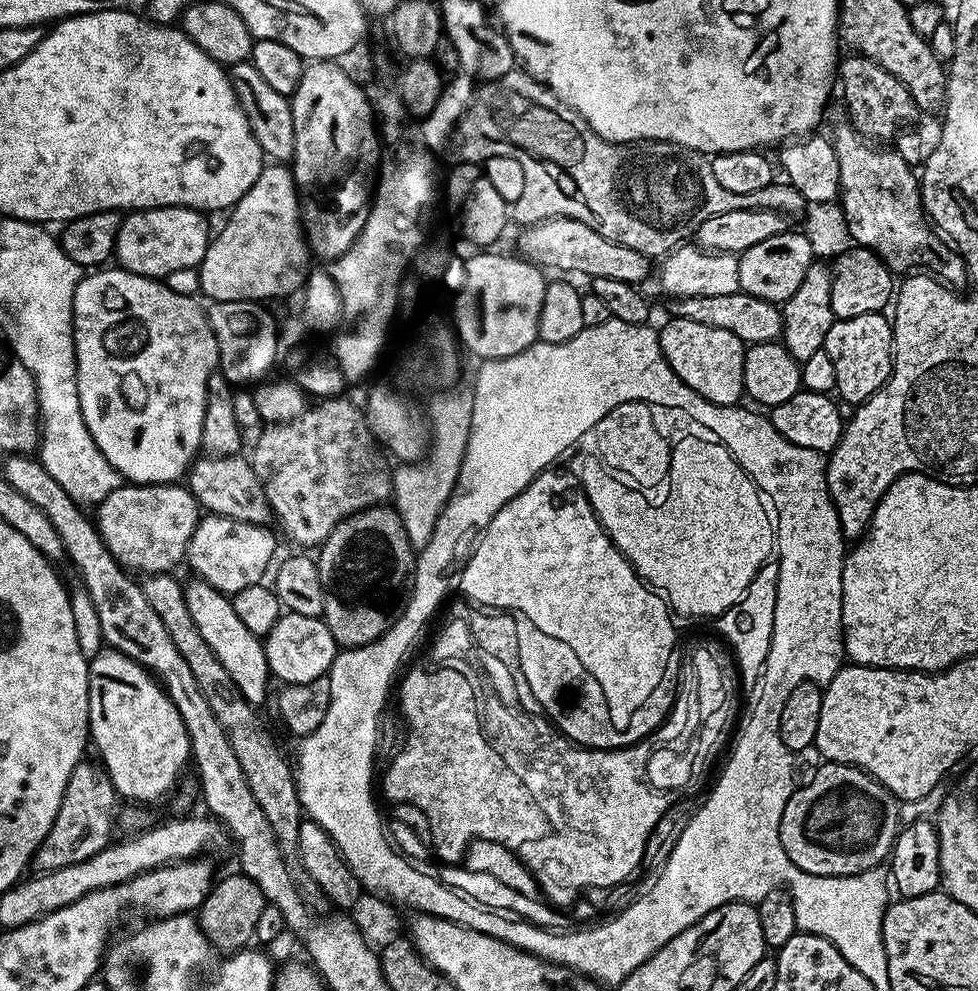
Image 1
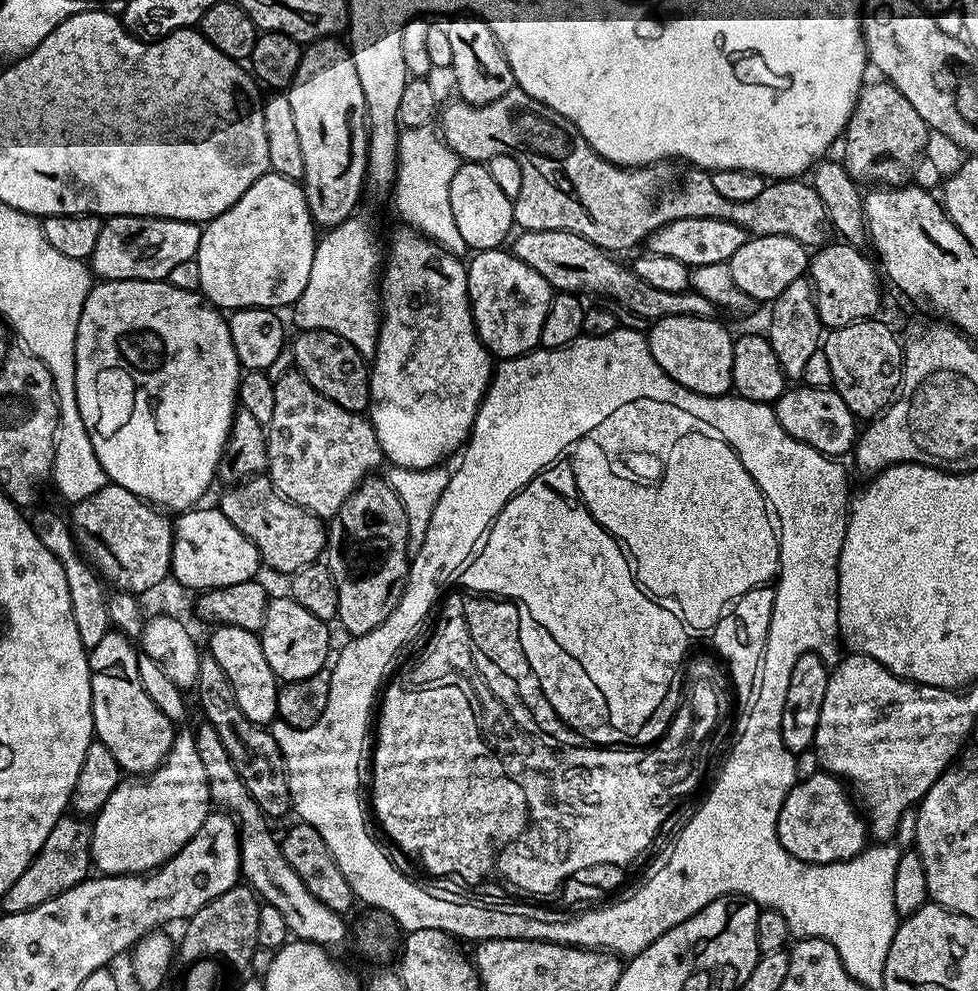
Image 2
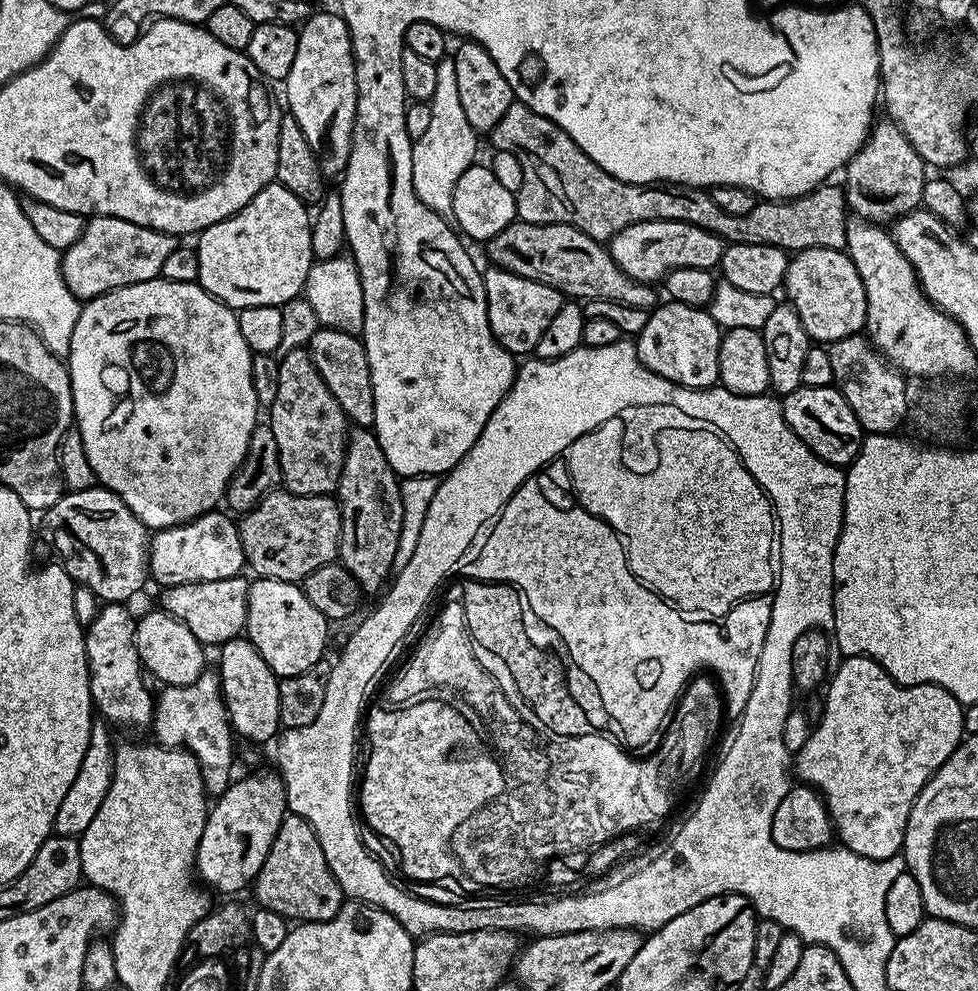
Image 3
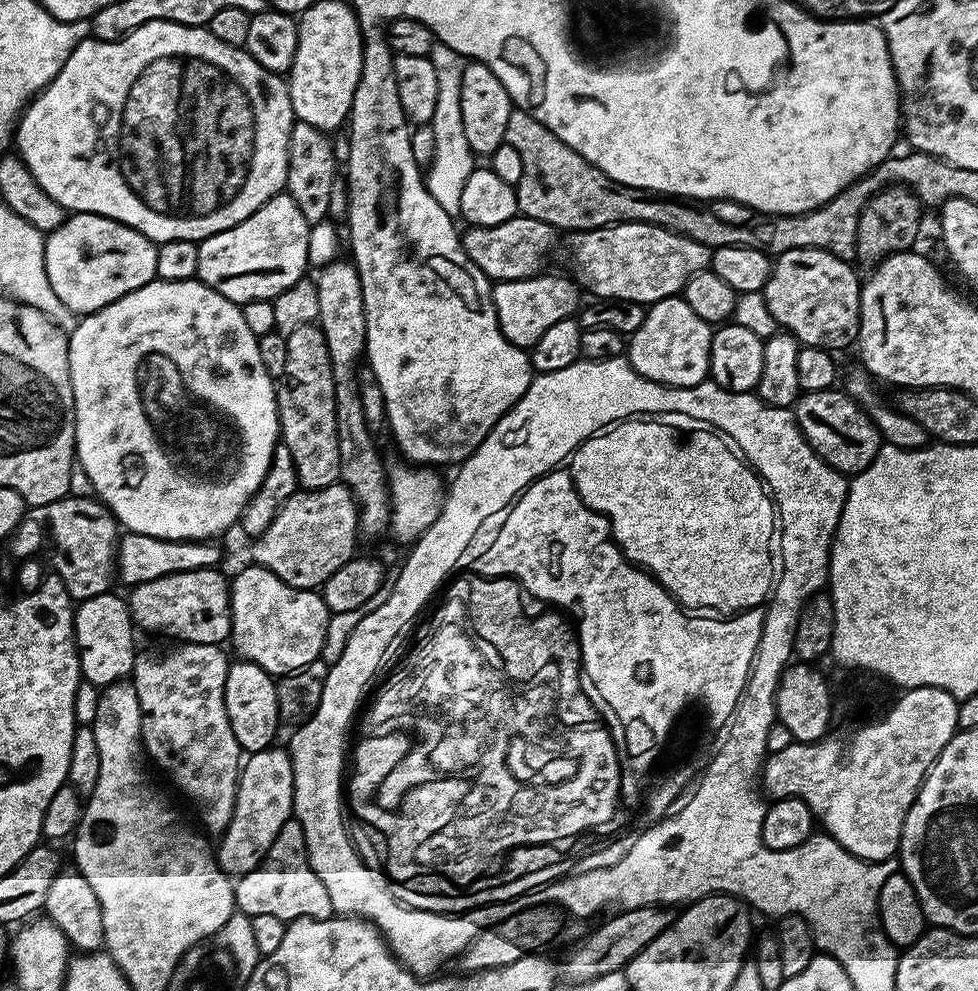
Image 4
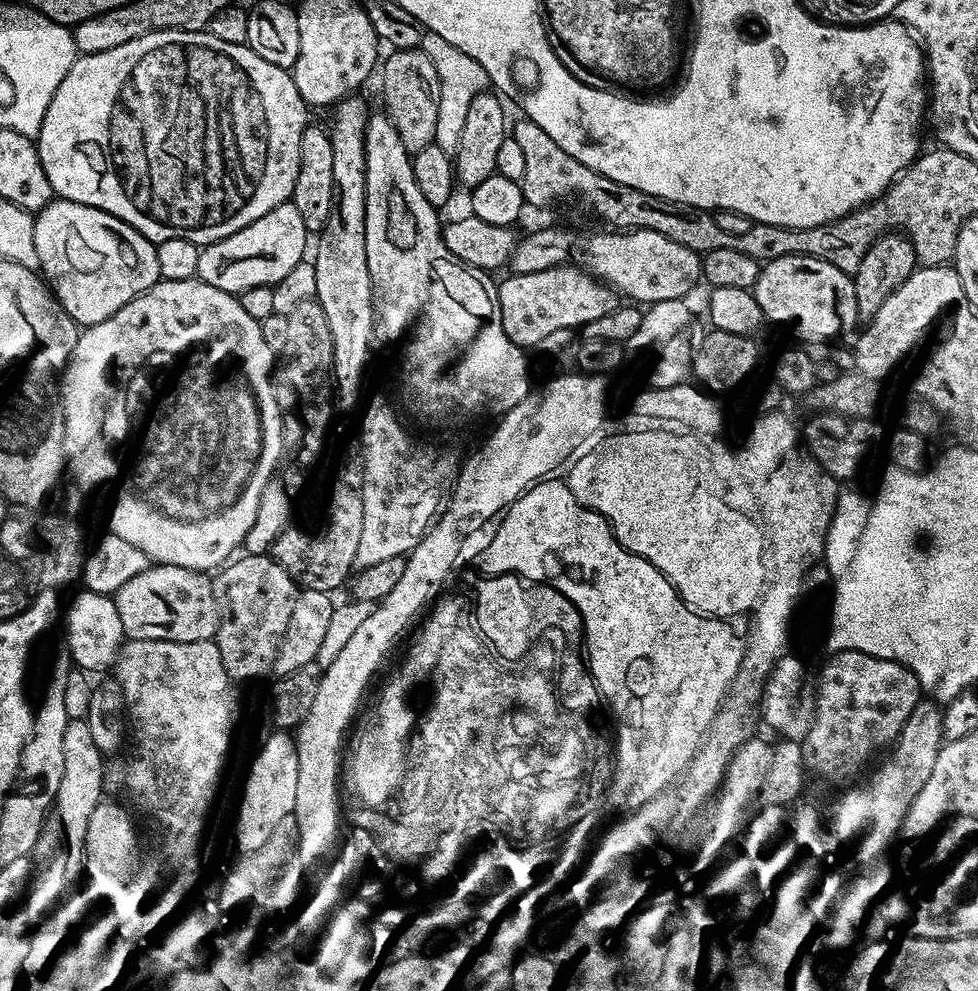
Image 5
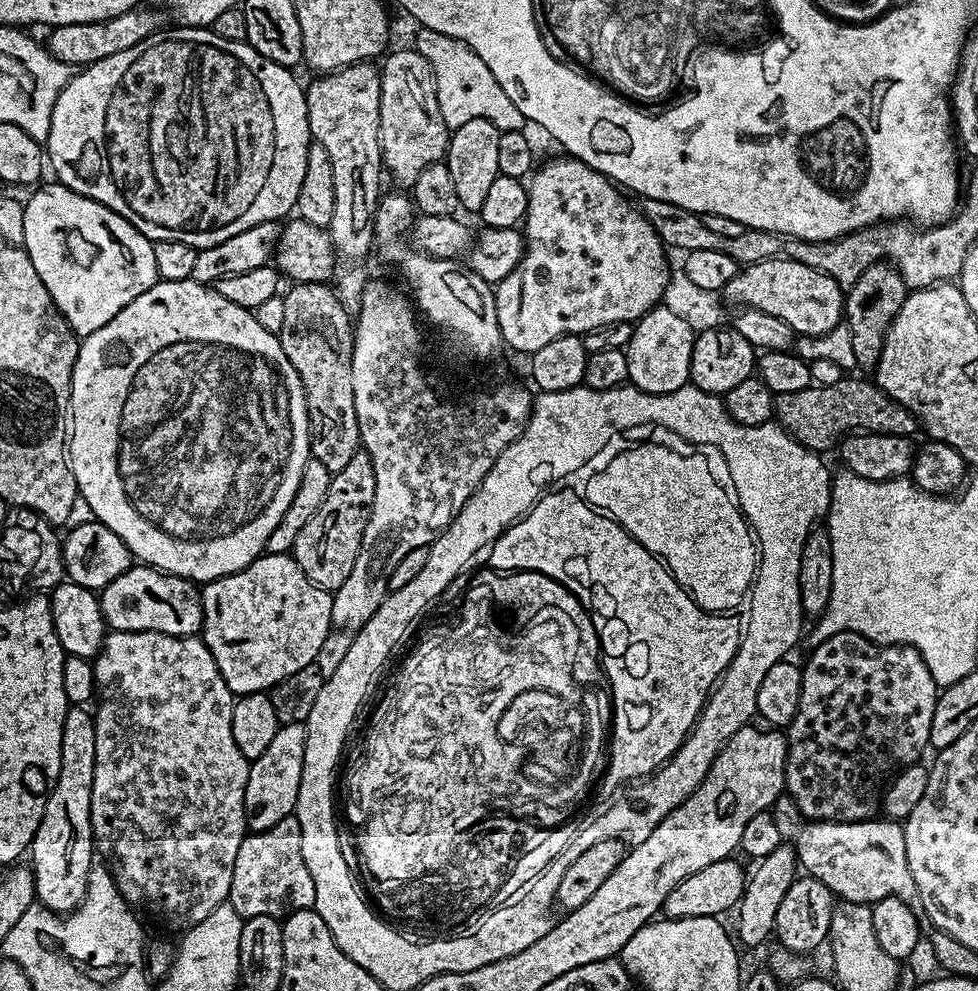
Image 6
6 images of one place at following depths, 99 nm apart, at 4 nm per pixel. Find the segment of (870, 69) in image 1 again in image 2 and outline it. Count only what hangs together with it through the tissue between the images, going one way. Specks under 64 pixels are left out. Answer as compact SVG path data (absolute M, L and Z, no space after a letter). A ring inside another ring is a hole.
M865 83L861 88L854 110L844 128L844 169L852 175L857 185L868 186L904 186L913 175L920 152L928 144L930 129L918 110L910 106L910 101L893 84Z

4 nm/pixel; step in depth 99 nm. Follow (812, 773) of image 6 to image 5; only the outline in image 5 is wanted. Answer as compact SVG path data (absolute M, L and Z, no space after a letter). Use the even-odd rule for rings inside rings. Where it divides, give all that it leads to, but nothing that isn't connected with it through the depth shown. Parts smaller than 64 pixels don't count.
M858 650L833 652L815 677L816 713L804 740L799 741L805 769L832 784L840 784L856 776L864 763L879 748L887 749L895 744L900 731L913 719L912 711L920 704L922 689L918 678L904 664L886 658L874 658L874 654L862 654Z

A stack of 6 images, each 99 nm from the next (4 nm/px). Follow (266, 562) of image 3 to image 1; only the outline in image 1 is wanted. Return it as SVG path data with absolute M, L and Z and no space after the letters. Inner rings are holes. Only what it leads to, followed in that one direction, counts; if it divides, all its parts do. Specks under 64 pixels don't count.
M204 454L193 459L192 466L188 469L186 486L200 501L201 509L207 510L213 516L228 516L231 520L241 520L247 524L267 525L273 519L272 507L268 505L258 474L254 474L251 463L242 457L240 454Z

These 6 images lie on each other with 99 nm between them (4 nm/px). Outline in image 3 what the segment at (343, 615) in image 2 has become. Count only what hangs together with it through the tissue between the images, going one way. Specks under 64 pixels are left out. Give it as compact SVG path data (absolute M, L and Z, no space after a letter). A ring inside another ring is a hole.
M353 427L348 434L340 484L335 490L340 506L338 560L346 570L350 570L350 574L354 574L361 593L379 593L393 575L394 554L398 554L398 538L402 534L404 513L401 483L401 477L389 462L388 453L379 444L373 429Z

